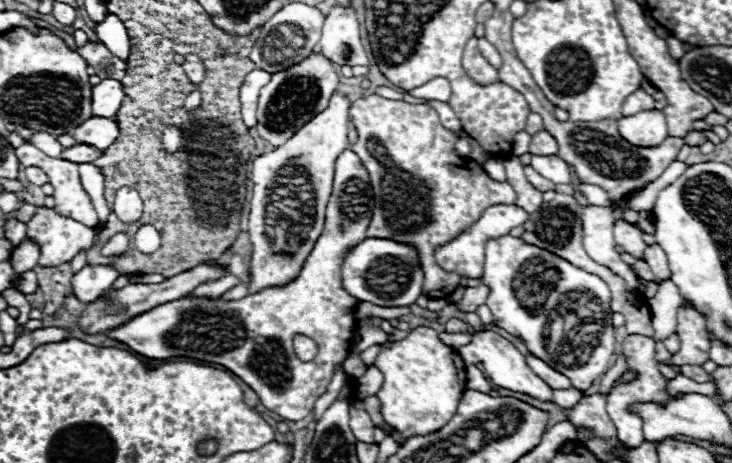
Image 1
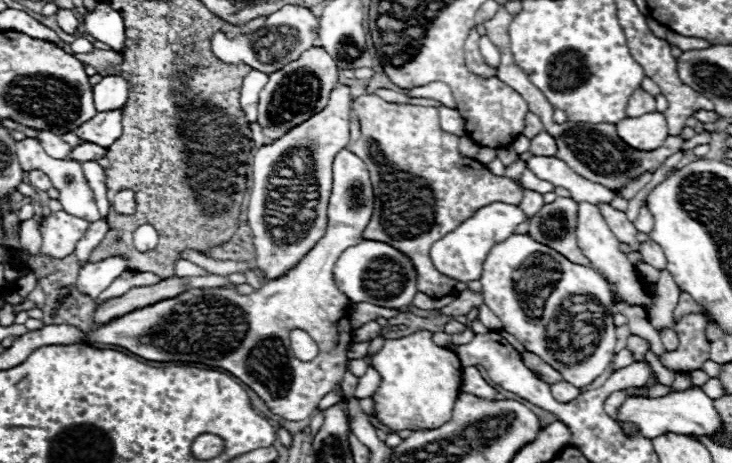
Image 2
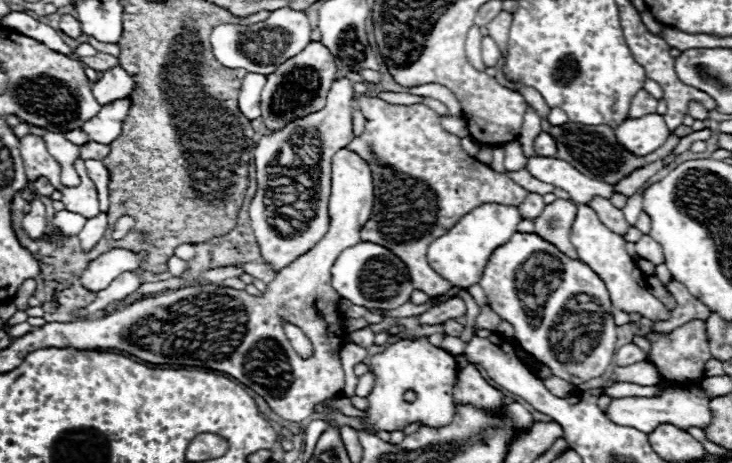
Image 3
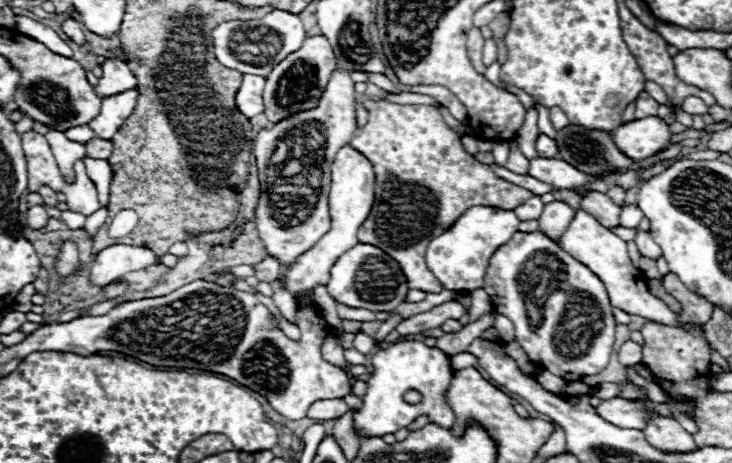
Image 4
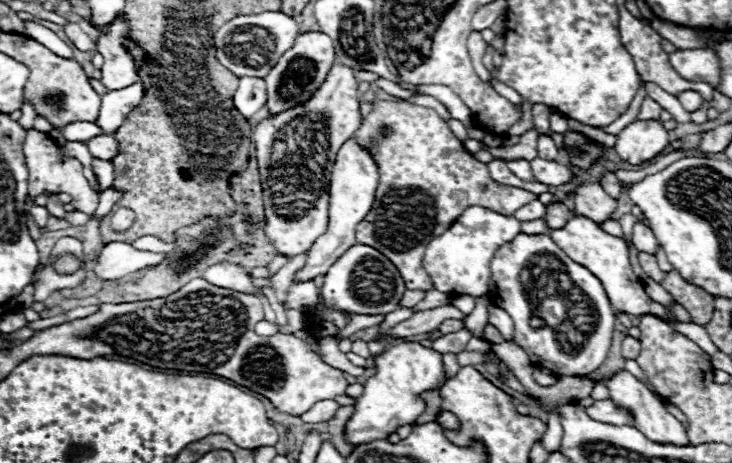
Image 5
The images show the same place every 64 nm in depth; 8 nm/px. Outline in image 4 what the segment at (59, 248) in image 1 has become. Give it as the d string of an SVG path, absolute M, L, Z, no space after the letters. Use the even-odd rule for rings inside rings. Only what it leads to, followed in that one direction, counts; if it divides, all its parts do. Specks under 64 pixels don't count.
M62 212L62 222L70 228L70 230L78 230L84 226L86 216L84 214L76 214L76 212Z

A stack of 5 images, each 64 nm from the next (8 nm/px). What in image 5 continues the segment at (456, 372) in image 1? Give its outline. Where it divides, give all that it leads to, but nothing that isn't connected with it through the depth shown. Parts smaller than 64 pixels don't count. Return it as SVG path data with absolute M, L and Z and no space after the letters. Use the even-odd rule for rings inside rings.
M404 342L392 346L388 352L378 354L376 376L368 378L368 382L364 384L364 394L356 398L354 414L344 428L344 440L352 446L360 446L362 442L366 444L388 438L402 424L414 424L418 416L426 410L426 404L420 394L440 384L444 384L442 354L432 348L424 348L418 342ZM440 412L438 418L436 418L436 422L438 422L440 426L448 428L448 430L456 430L456 432L458 432L458 428L460 428L460 422L458 422L458 418L456 418L452 412Z

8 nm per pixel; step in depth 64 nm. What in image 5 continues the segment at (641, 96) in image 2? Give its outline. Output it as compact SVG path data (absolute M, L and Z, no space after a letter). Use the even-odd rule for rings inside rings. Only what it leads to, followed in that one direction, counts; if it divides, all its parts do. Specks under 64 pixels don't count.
M646 96L642 102L642 108L638 112L638 120L660 120L660 112L662 112L662 108L652 98Z

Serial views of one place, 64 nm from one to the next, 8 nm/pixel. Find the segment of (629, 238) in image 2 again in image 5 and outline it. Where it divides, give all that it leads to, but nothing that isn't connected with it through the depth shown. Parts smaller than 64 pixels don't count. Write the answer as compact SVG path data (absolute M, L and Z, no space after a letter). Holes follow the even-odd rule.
M586 182L576 188L574 198L574 216L586 216L594 222L604 222L616 210L616 200L604 192L598 182Z

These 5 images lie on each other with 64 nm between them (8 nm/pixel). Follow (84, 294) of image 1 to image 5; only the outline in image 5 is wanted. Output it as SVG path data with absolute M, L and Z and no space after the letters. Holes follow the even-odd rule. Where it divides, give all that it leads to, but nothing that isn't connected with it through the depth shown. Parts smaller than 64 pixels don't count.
M110 242L102 248L94 272L102 280L118 280L150 264L158 264L166 259L166 253L142 252L134 250L126 242Z

